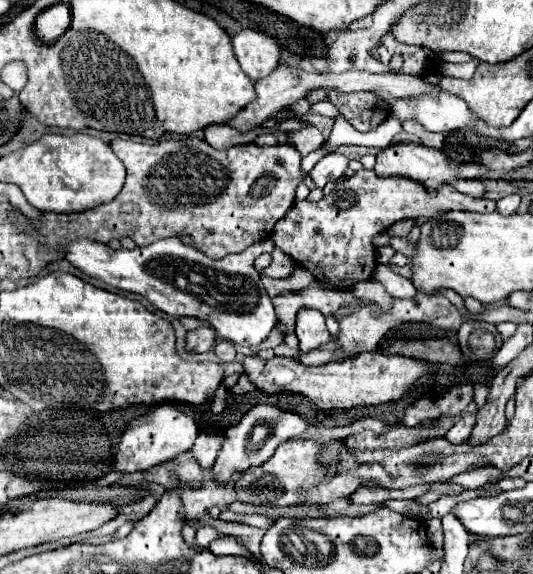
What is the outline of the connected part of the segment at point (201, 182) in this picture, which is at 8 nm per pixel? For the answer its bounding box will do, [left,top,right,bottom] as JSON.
[34,137,306,259]

